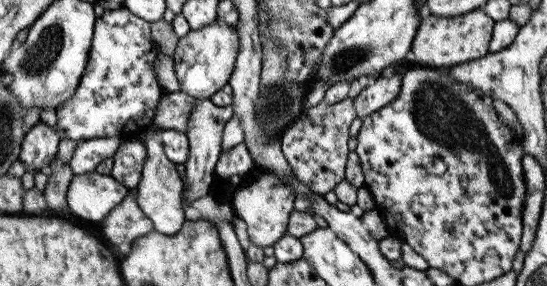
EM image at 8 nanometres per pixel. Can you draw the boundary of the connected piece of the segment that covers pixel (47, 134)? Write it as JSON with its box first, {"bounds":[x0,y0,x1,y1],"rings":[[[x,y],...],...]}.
{"bounds":[18,121,60,173],"rings":[[[43,121],[35,124],[29,132],[24,136],[23,142],[21,143],[21,150],[18,160],[23,162],[26,166],[26,171],[34,173],[39,169],[46,170],[48,164],[57,157],[57,146],[60,141],[60,136],[53,131],[51,126],[48,126]]]}

